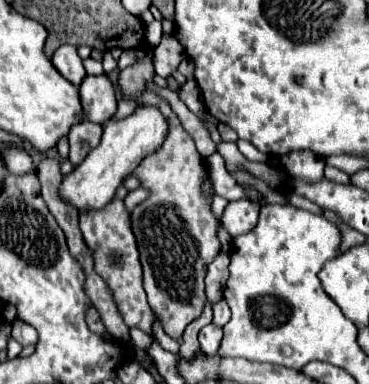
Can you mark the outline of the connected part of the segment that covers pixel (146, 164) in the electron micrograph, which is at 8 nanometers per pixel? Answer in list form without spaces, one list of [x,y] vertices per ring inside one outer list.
[[[137,49],[137,59],[139,59],[137,65],[119,71],[119,81],[117,81],[119,91],[121,91],[123,99],[133,99],[133,101],[137,101],[137,105],[149,105],[149,107],[159,109],[165,115],[165,119],[169,121],[169,131],[167,131],[167,139],[163,141],[163,147],[159,147],[159,151],[153,151],[151,155],[147,155],[147,159],[143,159],[143,163],[139,163],[139,167],[131,173],[133,177],[139,179],[141,187],[145,187],[149,191],[149,197],[131,211],[131,227],[133,227],[133,233],[137,239],[137,249],[141,255],[139,261],[143,267],[143,287],[145,287],[149,305],[151,305],[153,313],[161,319],[165,333],[179,341],[185,327],[193,319],[197,319],[205,307],[203,279],[207,273],[207,265],[215,259],[215,255],[221,249],[221,243],[217,239],[219,219],[211,211],[211,195],[203,193],[203,183],[205,183],[205,179],[209,179],[207,161],[195,149],[191,135],[181,127],[171,105],[165,99],[161,99],[155,91],[147,89],[147,83],[153,83],[153,77],[155,77],[151,51]]]

